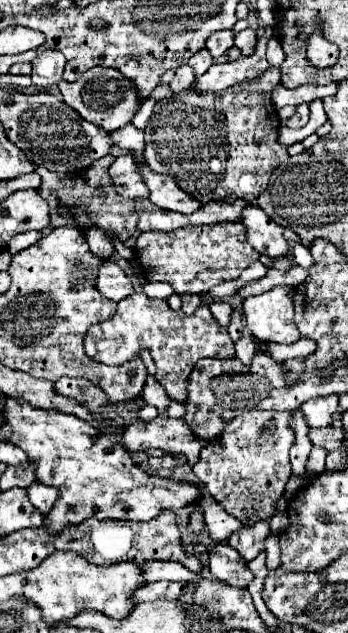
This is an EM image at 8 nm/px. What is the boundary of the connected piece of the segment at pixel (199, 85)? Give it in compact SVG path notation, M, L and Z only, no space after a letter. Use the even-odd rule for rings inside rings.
M266 26L258 38L258 46L252 56L248 56L248 58L240 56L236 62L212 64L206 74L196 76L194 89L198 92L220 92L220 90L226 90L228 86L246 82L246 80L262 74L262 70L266 70L270 66L266 60L266 46L268 46L270 38L274 38L274 28Z

